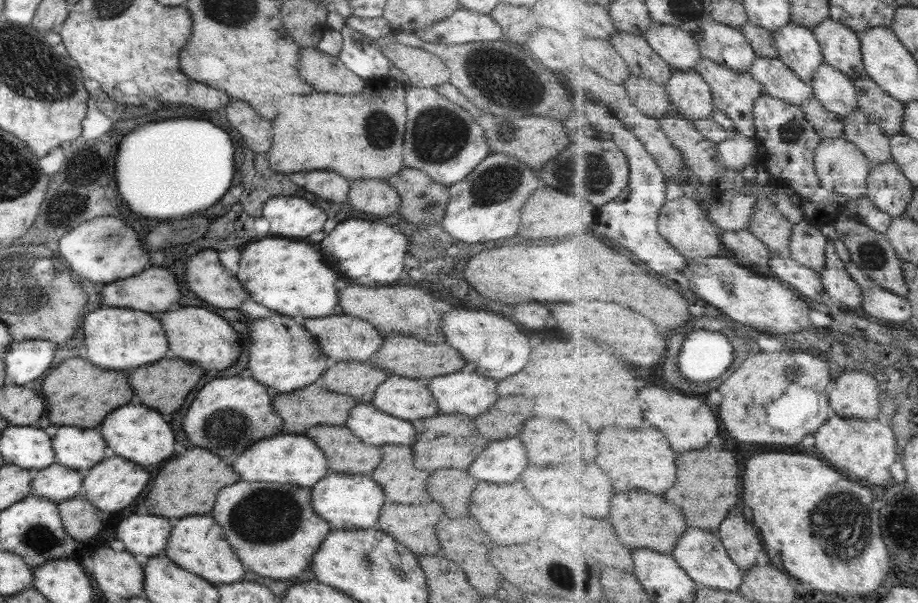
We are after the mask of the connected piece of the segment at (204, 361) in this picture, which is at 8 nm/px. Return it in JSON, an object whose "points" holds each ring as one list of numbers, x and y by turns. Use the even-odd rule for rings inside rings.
{"points":[[185,306,177,312,165,312,159,322,165,330,167,344,169,344,169,350,173,352,173,356,195,362,203,370,223,370,223,368,231,366,239,354,237,334,223,318,219,318,213,312,207,312,207,310,195,308,195,306]]}

